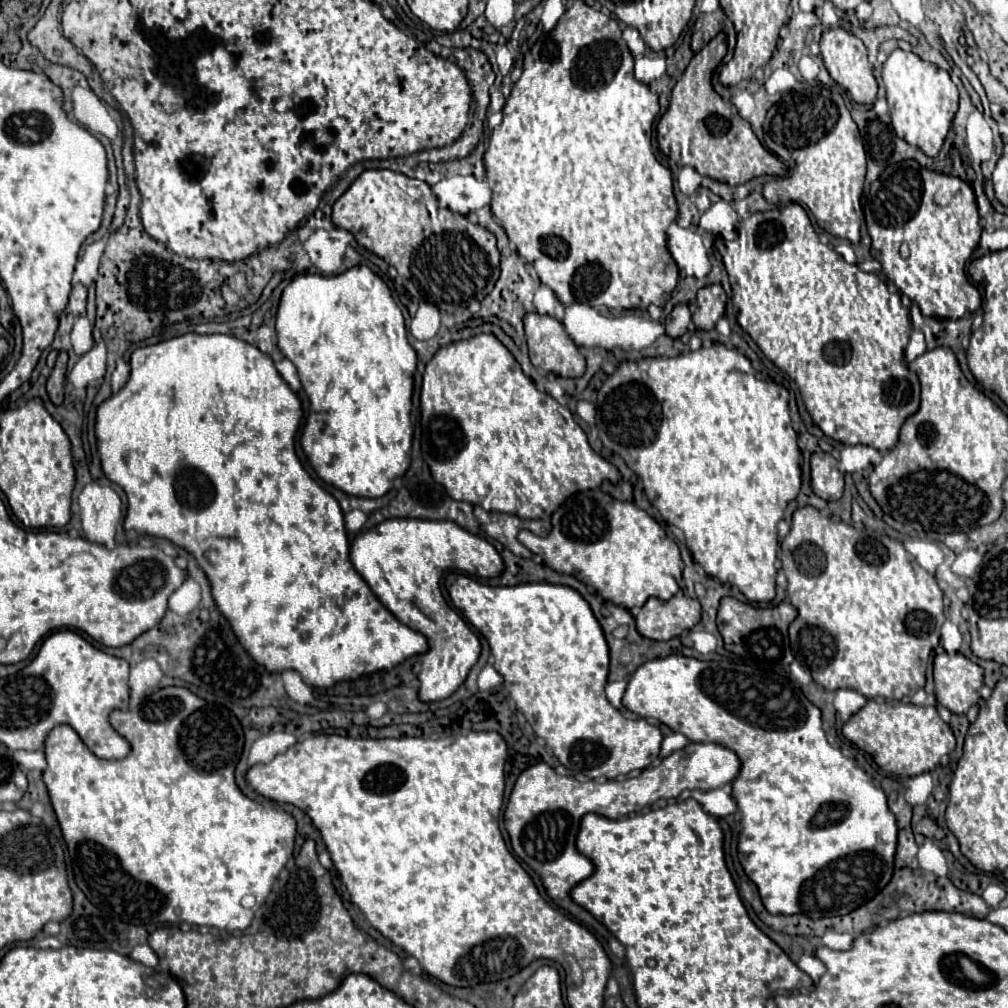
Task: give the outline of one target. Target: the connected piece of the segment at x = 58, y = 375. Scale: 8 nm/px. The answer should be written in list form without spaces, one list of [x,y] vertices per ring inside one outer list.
[[[59,352],[57,362],[47,378],[47,394],[53,404],[63,402],[63,386],[65,386],[65,368],[67,368],[67,352]]]

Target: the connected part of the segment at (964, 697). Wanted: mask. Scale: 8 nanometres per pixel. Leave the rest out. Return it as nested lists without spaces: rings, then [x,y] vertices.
[[[939,654],[935,656],[933,664],[933,676],[935,676],[935,696],[937,702],[945,708],[949,708],[953,714],[965,714],[971,706],[979,702],[979,690],[983,688],[983,668],[965,658],[963,654]]]

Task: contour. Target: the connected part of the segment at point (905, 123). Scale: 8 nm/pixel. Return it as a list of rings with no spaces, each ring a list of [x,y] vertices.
[[[897,48],[883,64],[883,82],[887,88],[887,104],[895,134],[907,144],[917,146],[929,158],[935,158],[943,148],[943,140],[959,104],[959,92],[949,74],[929,62],[923,62],[913,52]]]

